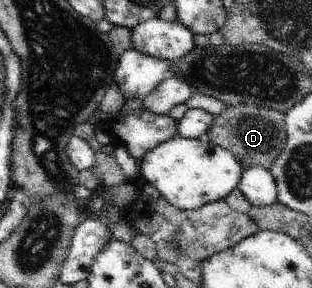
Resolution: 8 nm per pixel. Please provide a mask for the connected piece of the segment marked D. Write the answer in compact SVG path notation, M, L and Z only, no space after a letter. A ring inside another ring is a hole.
M235 105L214 117L213 126L208 130L205 139L234 154L243 170L253 165L261 165L265 170L271 170L273 161L281 154L286 143L285 117L285 113L275 109L257 105Z

